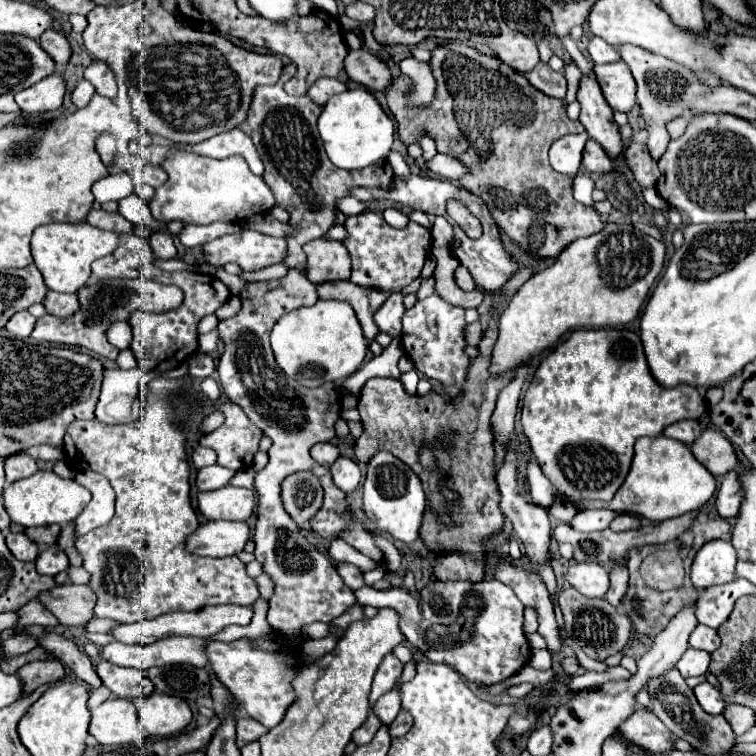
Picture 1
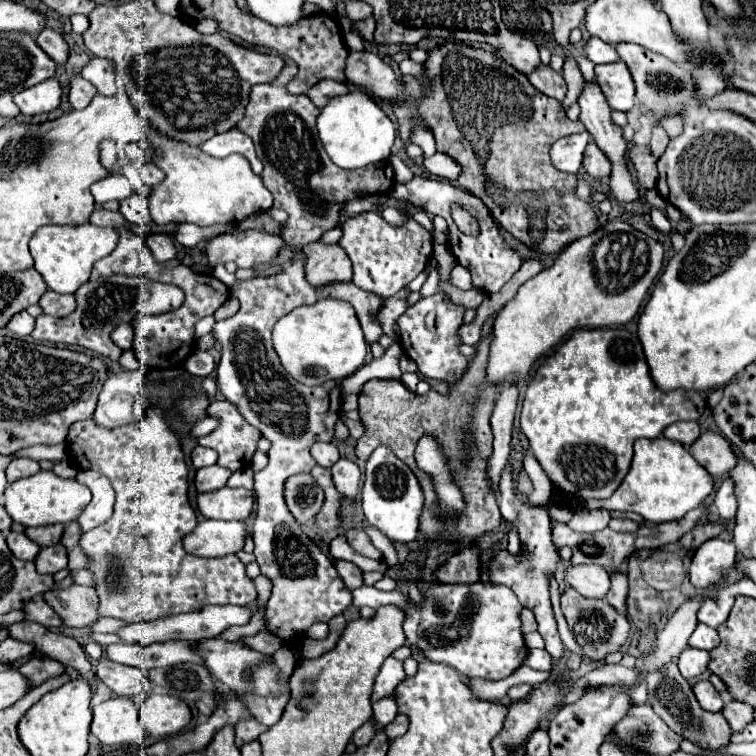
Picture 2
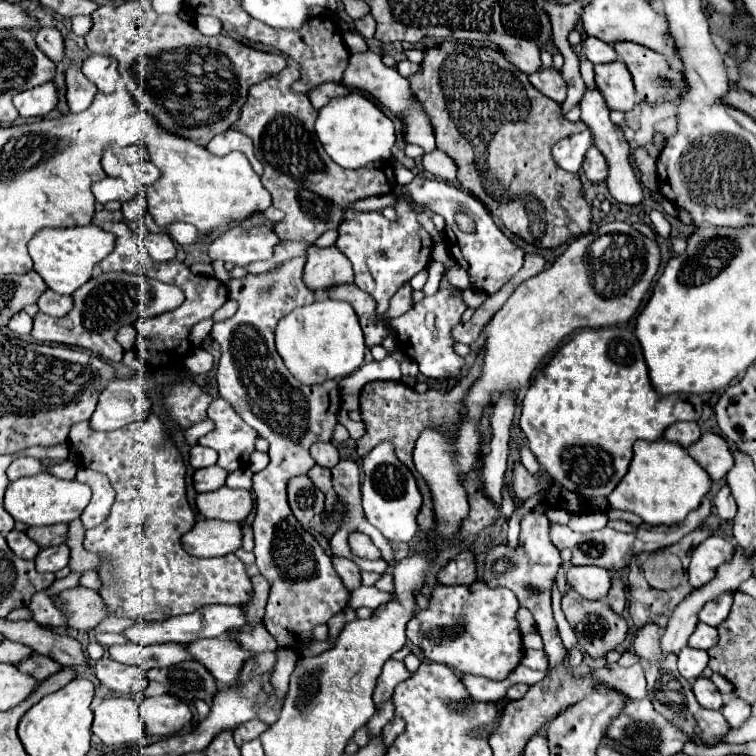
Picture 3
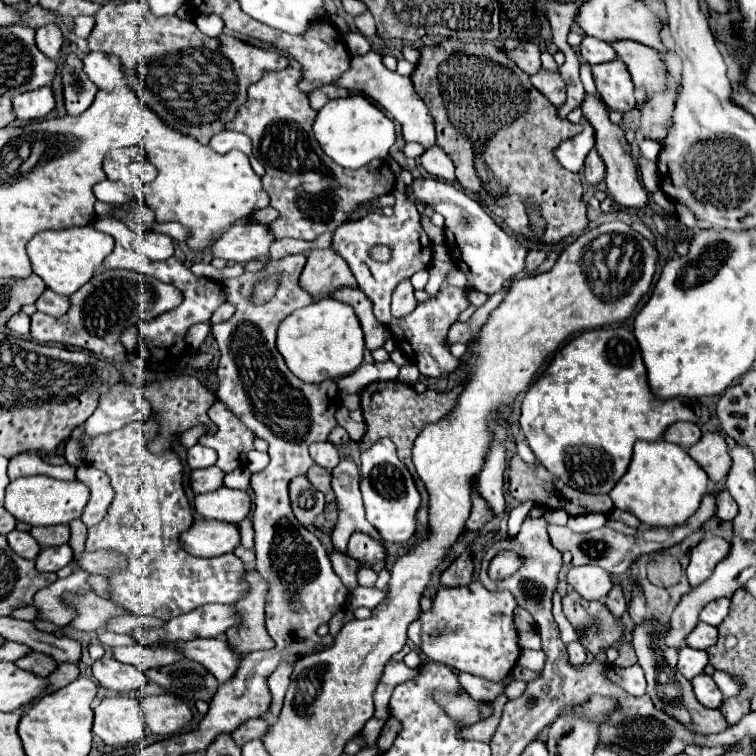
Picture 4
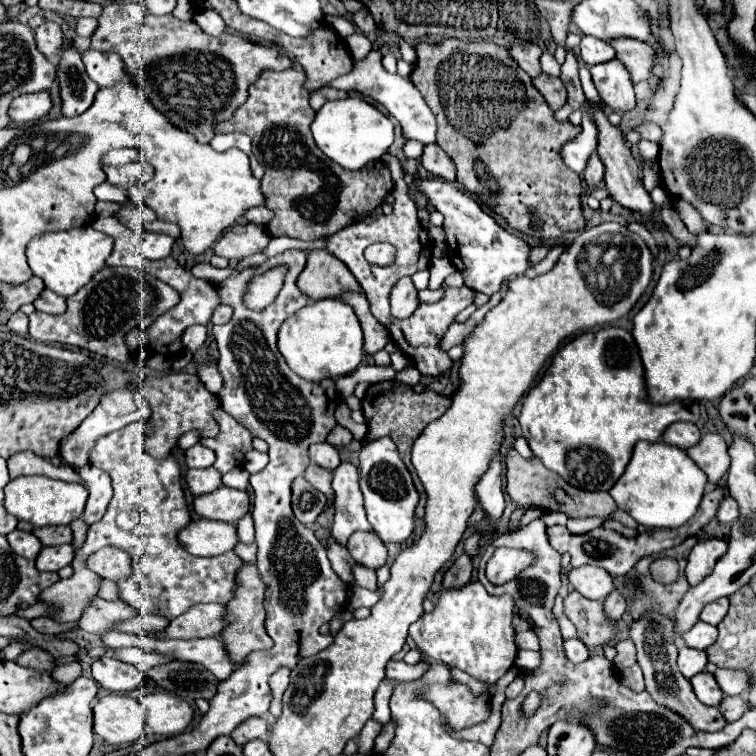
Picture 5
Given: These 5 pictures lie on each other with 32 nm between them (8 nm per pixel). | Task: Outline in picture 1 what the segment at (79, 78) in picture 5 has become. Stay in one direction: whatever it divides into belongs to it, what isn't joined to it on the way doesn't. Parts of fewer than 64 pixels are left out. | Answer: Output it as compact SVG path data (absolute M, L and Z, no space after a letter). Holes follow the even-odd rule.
M82 80L82 82L74 88L74 92L72 92L72 102L74 102L78 108L84 108L84 106L90 102L92 96L94 96L94 86L92 86L90 82Z

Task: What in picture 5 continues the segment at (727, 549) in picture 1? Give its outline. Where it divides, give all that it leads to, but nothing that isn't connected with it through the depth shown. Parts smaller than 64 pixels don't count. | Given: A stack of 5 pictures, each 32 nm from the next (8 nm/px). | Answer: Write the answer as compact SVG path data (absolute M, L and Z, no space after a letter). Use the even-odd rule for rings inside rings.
M722 538L702 540L692 548L688 556L688 566L686 566L686 578L690 586L700 584L712 572L716 560L726 552L726 548L728 548L728 542Z

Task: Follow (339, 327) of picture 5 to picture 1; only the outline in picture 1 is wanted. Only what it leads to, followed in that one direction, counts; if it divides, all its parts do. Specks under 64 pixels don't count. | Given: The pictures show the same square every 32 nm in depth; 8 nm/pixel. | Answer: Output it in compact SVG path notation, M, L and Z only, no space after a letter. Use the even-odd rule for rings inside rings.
M318 300L314 306L296 308L282 316L270 334L270 344L284 374L306 388L348 378L360 368L368 350L352 306L334 300Z

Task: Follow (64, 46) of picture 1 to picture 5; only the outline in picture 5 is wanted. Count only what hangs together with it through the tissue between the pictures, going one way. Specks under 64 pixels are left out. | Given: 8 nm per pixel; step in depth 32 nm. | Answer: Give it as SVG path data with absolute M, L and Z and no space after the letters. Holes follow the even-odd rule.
M46 22L42 26L38 26L36 30L36 44L38 44L38 50L46 56L46 58L56 58L58 56L58 50L64 42L64 36L62 36L62 30L56 22Z

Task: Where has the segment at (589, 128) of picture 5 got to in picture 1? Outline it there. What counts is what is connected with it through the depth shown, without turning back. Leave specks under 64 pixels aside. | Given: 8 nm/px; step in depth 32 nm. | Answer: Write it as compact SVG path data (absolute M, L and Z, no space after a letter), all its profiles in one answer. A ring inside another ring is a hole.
M570 134L564 138L558 138L550 146L550 164L556 172L574 176L580 170L582 164L582 150L588 140L588 134Z

